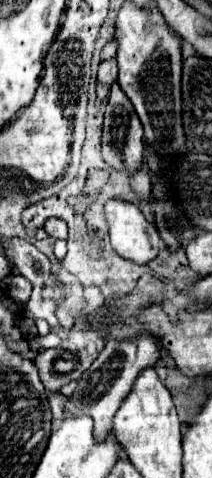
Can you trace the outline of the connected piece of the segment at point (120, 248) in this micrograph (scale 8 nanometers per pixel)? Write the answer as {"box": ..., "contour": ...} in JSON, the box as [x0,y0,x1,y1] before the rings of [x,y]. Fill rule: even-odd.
{"box":[104,198,160,264],"contour":[[[112,198],[104,204],[112,248],[126,260],[148,264],[160,252],[160,238],[134,202]]]}

